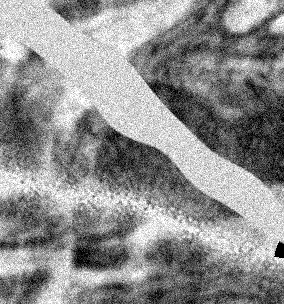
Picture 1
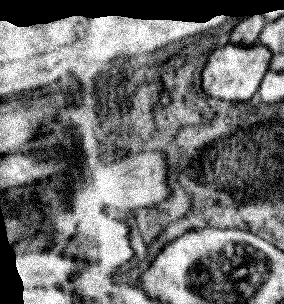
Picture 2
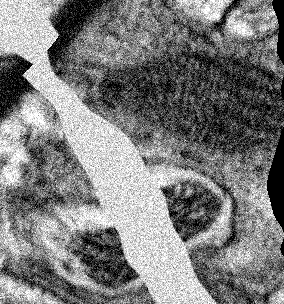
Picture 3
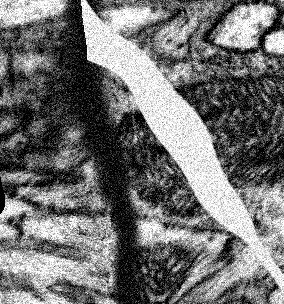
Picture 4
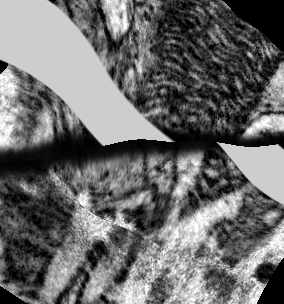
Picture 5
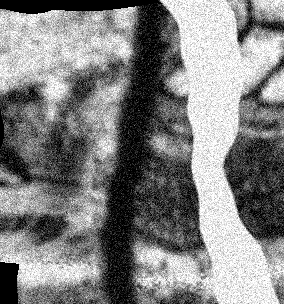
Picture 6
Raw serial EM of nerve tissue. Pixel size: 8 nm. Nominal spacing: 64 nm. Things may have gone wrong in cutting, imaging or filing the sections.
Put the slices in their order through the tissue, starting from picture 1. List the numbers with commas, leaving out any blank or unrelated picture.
1, 6, 5, 4, 3, 2

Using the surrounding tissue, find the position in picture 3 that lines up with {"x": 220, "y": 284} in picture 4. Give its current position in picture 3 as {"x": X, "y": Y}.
{"x": 228, "y": 258}

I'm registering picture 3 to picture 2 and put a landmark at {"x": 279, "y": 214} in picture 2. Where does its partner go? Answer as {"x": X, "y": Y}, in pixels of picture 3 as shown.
{"x": 231, "y": 157}

